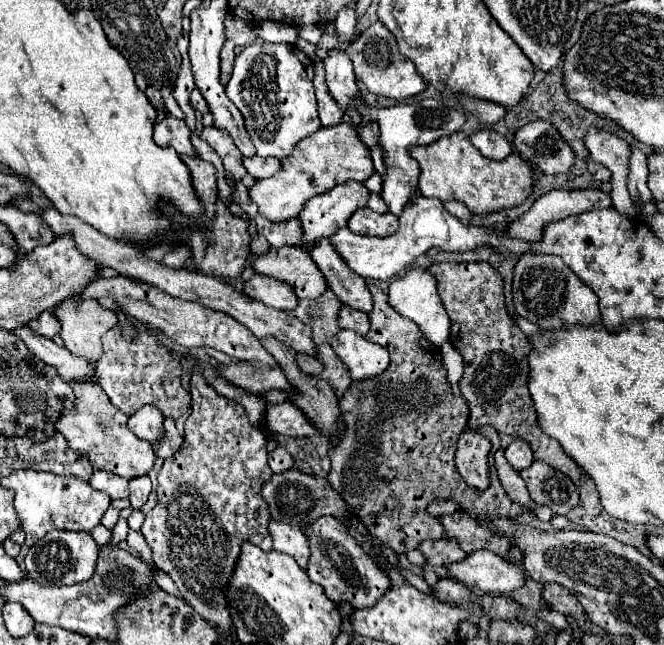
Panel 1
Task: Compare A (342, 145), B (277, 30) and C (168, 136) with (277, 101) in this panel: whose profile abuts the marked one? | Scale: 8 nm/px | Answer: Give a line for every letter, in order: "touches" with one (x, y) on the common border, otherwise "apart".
A: touches (299, 142)
B: touches (280, 43)
C: apart

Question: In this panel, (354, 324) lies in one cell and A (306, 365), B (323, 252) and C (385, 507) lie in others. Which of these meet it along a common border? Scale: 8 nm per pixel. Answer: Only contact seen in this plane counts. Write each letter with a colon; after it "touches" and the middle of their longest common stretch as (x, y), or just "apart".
A: apart
B: touches (355, 309)
C: touches (369, 326)

